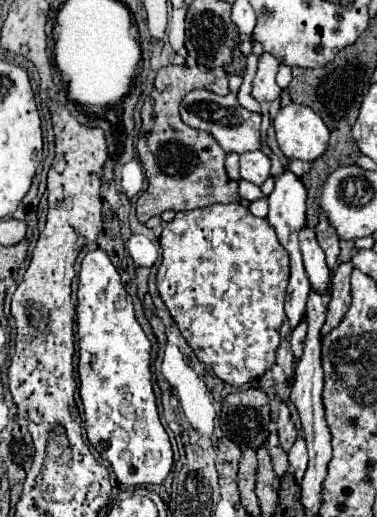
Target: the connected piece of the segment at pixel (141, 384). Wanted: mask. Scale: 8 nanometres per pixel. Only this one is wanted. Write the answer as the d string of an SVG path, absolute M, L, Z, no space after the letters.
M92 250L88 252L84 258L82 258L82 264L80 264L80 276L78 276L78 290L77 290L77 307L76 307L76 334L78 337L78 378L80 378L80 396L82 396L82 404L84 404L84 424L86 424L86 434L88 434L88 440L90 444L98 450L98 454L110 462L112 470L114 470L114 476L120 484L126 484L126 486L142 486L142 484L160 484L172 470L172 446L170 446L170 440L168 440L168 434L164 432L162 424L160 424L160 418L158 418L158 408L156 404L156 396L154 390L152 390L152 372L150 372L150 340L146 338L144 330L140 328L138 320L134 318L134 308L132 308L132 298L128 296L128 292L124 290L122 286L122 280L120 280L120 274L118 270L112 266L108 254L104 250Z

